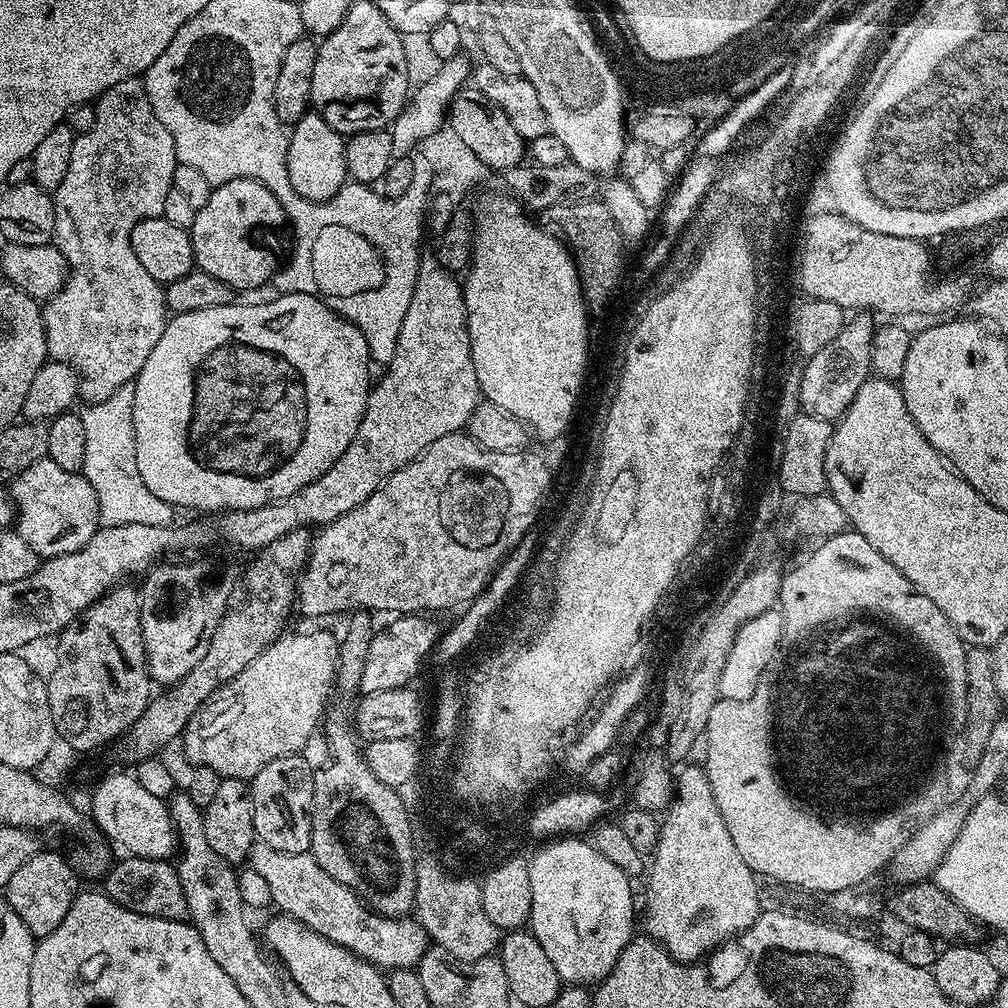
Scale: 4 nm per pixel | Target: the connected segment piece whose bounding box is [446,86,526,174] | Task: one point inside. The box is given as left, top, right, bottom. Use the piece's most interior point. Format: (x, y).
(480, 124)

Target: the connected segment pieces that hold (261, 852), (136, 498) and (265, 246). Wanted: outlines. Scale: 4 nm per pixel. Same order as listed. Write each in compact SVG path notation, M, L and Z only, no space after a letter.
M259 842L253 844L250 866L269 884L273 905L305 928L342 946L359 959L384 970L417 967L430 941L419 921L378 915L355 892L332 878L308 852L286 854Z
M135 383L122 386L102 402L85 403L79 409L82 427L86 429L86 462L83 475L94 486L98 498L100 522L105 528L110 526L162 526L171 525L173 505L162 502L150 494L150 486L142 482L138 474L138 454L134 438L134 390Z
M234 178L225 184L217 184L210 194L210 202L206 202L206 206L196 209L196 217L190 229L192 245L194 246L194 258L196 259L196 268L206 274L214 274L214 278L219 278L221 282L226 282L226 286L230 286L233 290L240 288L260 288L264 283L271 281L278 271L278 263L276 264L276 243L280 240L280 227L286 224L284 215L284 205L278 202L278 198L268 187L262 182L251 180L250 178Z

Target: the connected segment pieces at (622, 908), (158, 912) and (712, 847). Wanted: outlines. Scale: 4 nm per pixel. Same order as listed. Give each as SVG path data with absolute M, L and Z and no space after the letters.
M556 838L551 842L545 843L541 852L536 852L532 856L532 860L527 861L528 873L530 874L530 918L528 924L534 938L538 938L538 946L542 946L542 950L546 950L550 962L554 962L554 970L558 970L561 981L568 986L592 986L604 979L610 974L610 970L614 966L614 962L618 962L618 954L622 954L622 950L627 946L634 935L634 929L638 924L638 904L632 901L632 884L633 881L622 870L618 870L618 866L614 866L607 860L602 858L602 854L598 854L598 850L594 850L591 843L584 838Z
M125 855L123 859L116 865L113 863L103 877L105 880L102 891L105 896L109 896L114 902L118 902L138 914L146 914L150 918L188 920L186 894L182 890L180 873L175 863L130 855Z
M703 767L684 768L680 776L678 772L674 792L672 803L663 813L660 837L646 872L648 897L644 904L642 900L642 928L644 924L643 931L657 940L679 964L694 964L703 961L720 945L735 941L741 934L747 933L761 919L760 888L756 885L756 873L746 866L746 862L742 862L742 854L738 854L730 838L730 830L726 830L726 822L722 822L722 814L714 802Z

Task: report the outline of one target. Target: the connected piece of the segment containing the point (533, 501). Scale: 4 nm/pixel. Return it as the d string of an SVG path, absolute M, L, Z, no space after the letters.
M463 431L452 432L448 436L438 438L422 455L416 460L411 460L406 466L402 466L362 506L342 514L334 522L323 525L322 530L315 533L312 541L312 549L308 551L308 563L304 565L303 572L298 577L298 612L304 616L324 616L327 612L344 612L349 610L367 610L372 614L378 612L392 612L390 614L424 614L436 612L440 605L453 604L453 601L462 600L467 597L472 601L488 585L496 568L505 560L512 548L518 546L523 536L532 532L532 519L541 515L545 507L546 497L554 484L554 472L548 469L548 464L540 456L535 456L532 450L521 450L518 452L495 452L486 450L481 444L473 443L472 468L468 468L468 460L460 456L452 460L452 444L460 444L466 440Z

